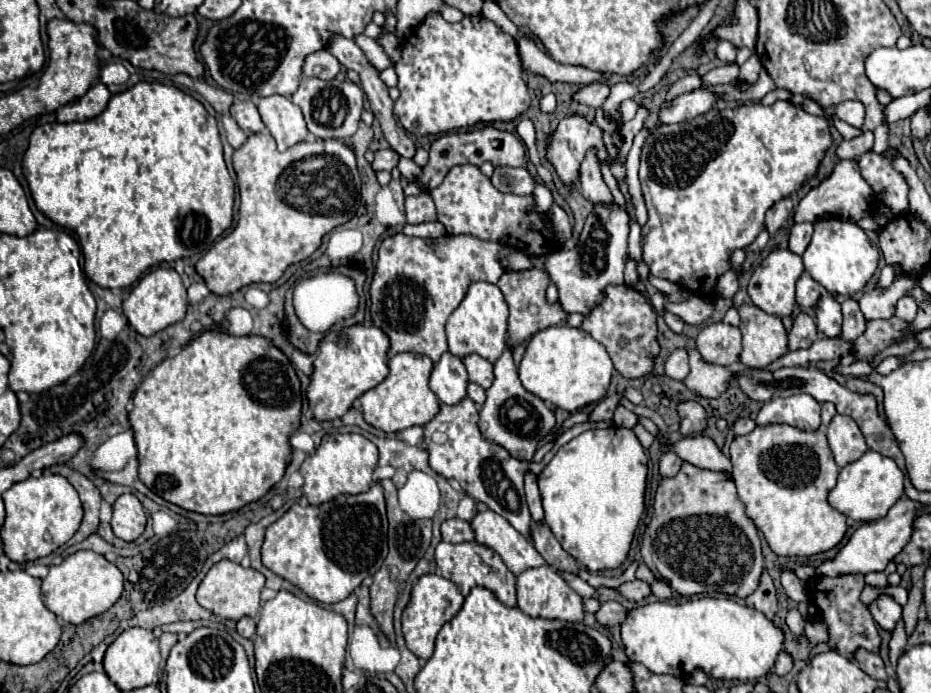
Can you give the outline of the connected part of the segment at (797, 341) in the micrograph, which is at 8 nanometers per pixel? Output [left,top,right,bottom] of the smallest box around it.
[788,312,818,350]

